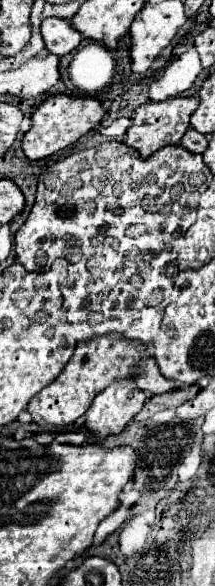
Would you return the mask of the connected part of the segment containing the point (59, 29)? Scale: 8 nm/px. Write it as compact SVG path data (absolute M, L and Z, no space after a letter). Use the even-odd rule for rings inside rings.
M56 17L44 19L40 25L40 33L46 49L58 57L64 57L74 49L78 49L82 41L82 35L74 31L66 19L56 19Z

